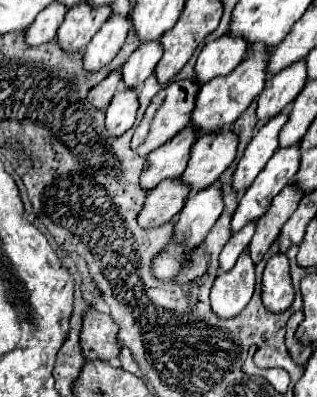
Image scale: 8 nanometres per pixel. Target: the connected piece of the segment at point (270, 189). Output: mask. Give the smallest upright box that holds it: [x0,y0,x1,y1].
[232,143,300,233]

